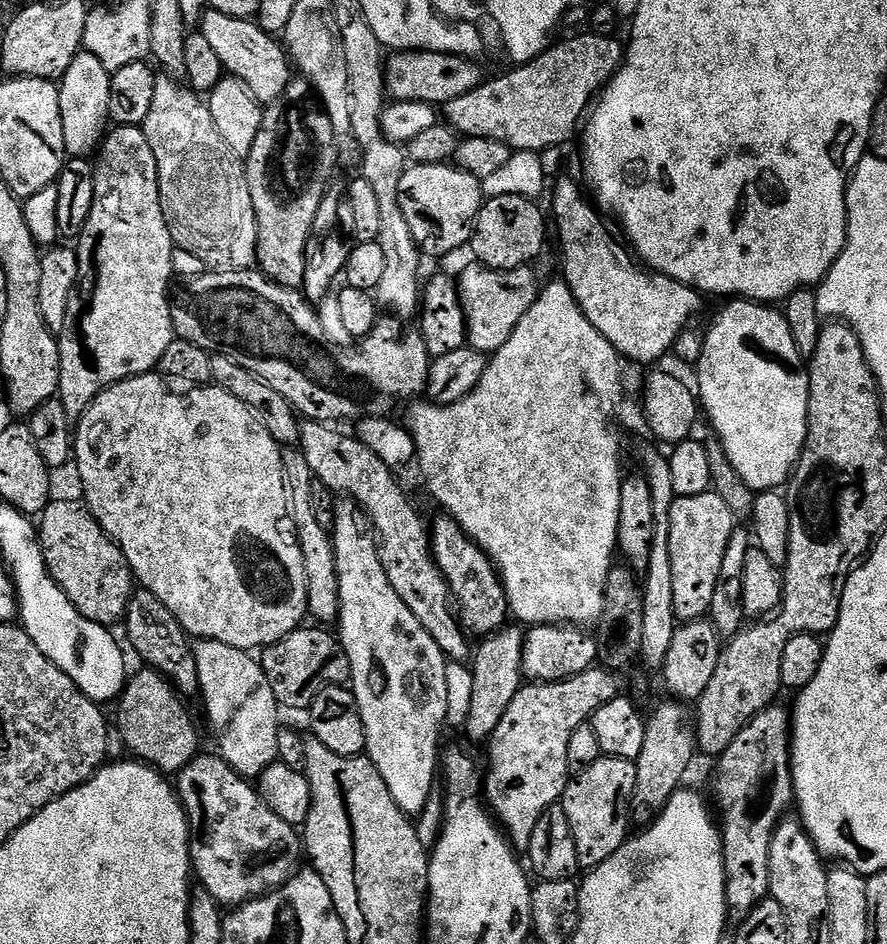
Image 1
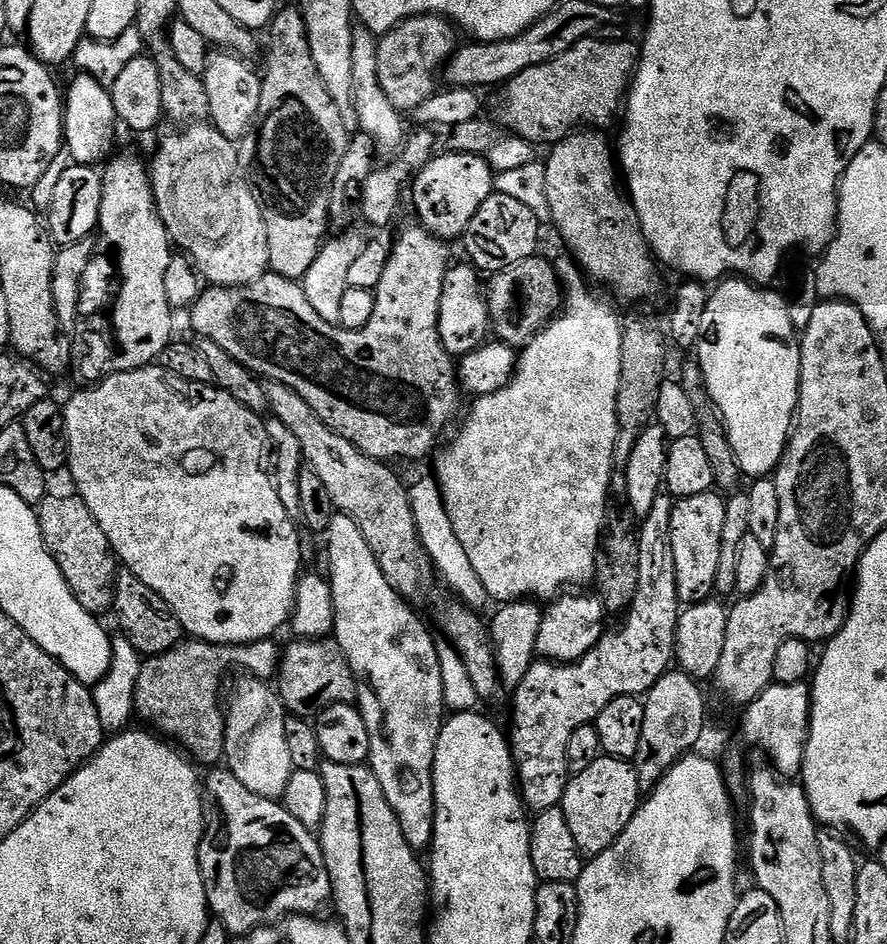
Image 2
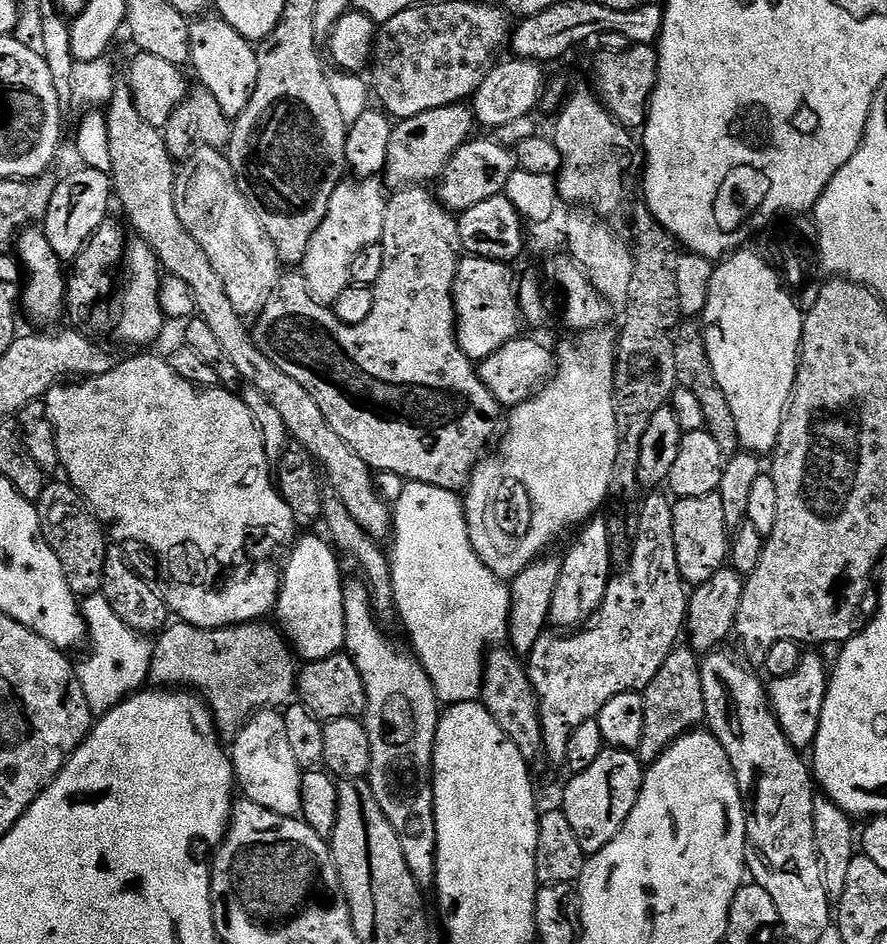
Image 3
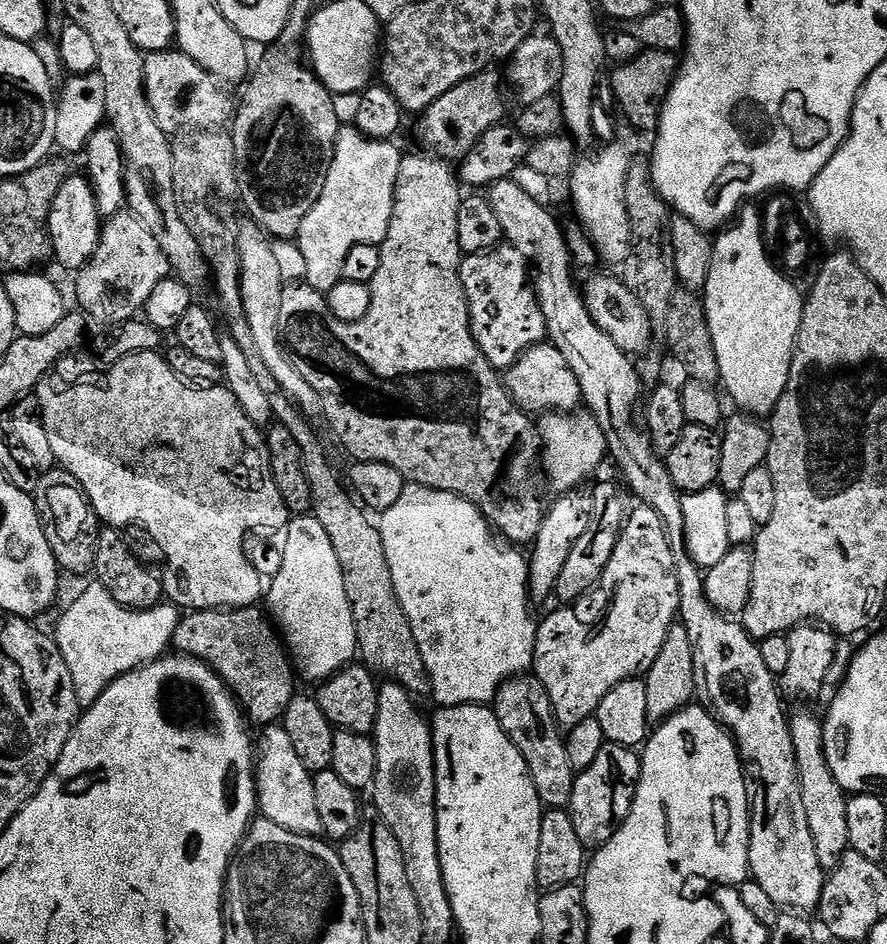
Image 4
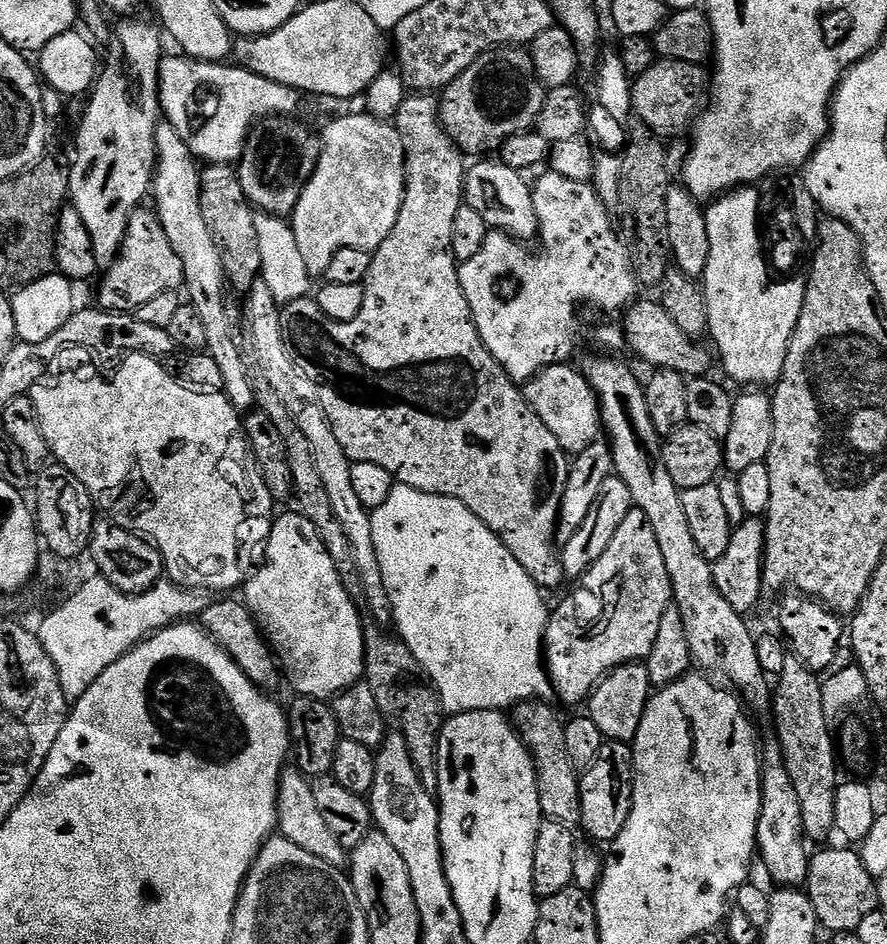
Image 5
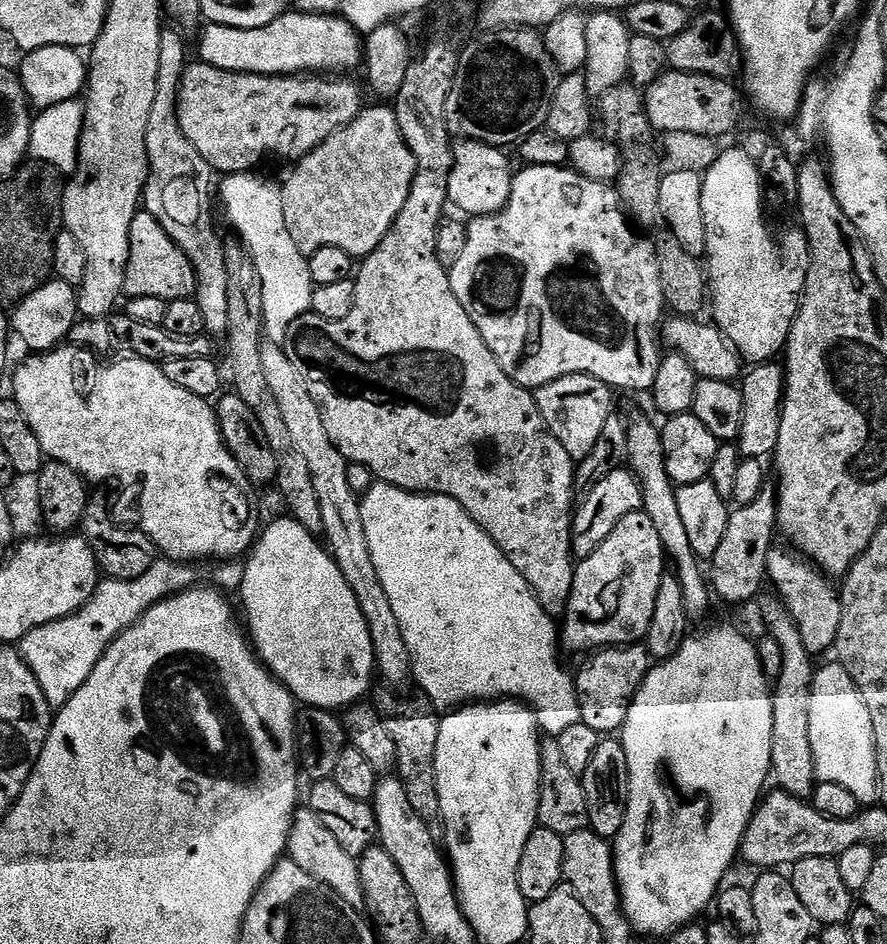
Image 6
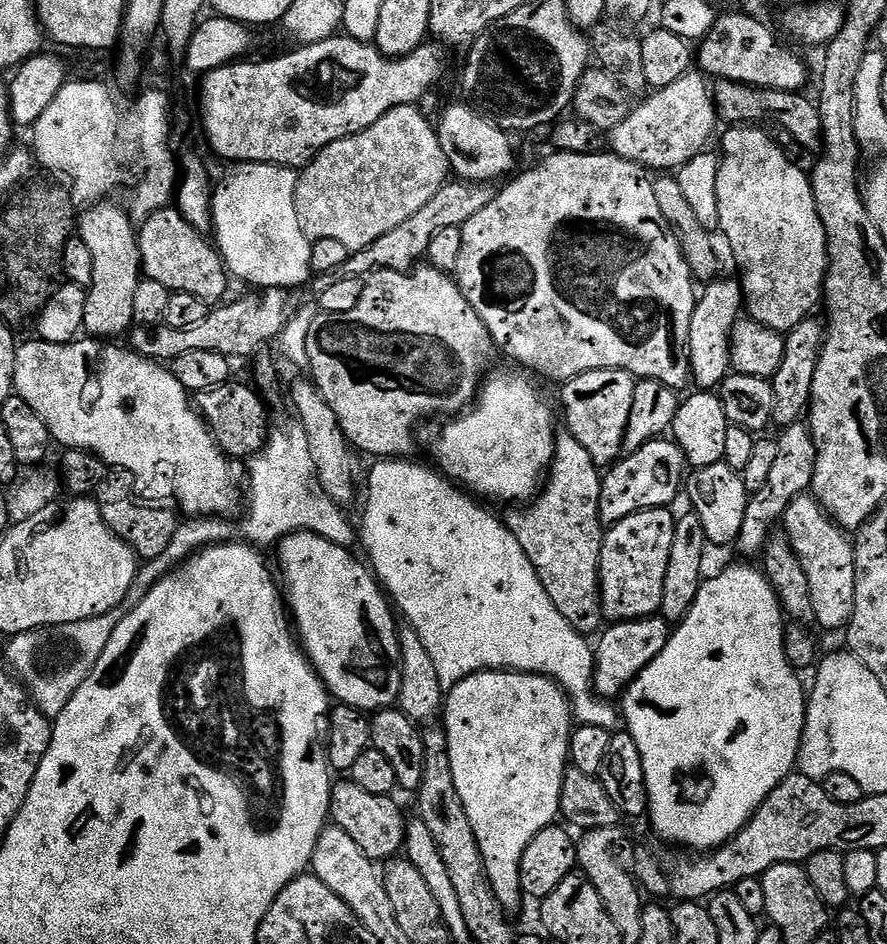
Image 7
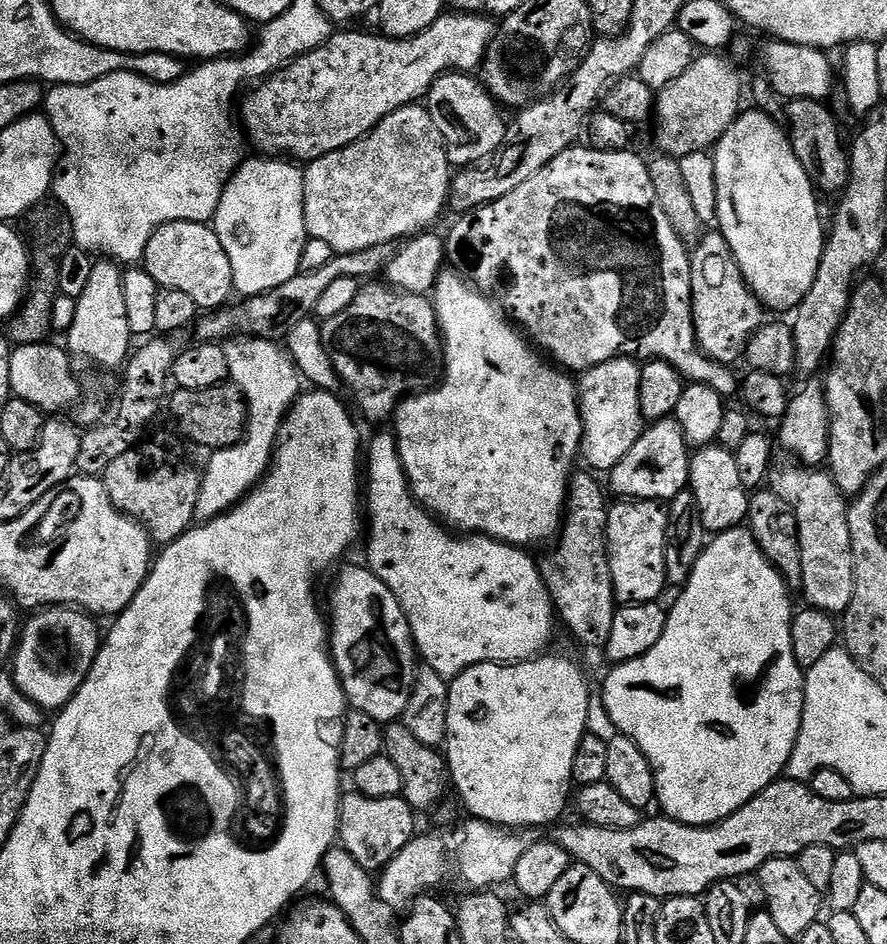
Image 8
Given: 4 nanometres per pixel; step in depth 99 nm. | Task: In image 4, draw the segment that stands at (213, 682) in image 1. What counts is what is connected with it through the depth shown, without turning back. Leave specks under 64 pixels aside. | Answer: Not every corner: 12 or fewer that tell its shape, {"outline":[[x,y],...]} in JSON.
{"outline":[[283,726],[258,740],[261,817],[319,837],[313,773]]}

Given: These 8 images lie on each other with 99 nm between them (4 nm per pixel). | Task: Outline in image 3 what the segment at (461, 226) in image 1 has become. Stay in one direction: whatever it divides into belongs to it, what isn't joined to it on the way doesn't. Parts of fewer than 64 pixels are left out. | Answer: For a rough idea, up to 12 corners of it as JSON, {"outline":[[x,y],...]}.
{"outline":[[473,138],[450,158],[434,195],[459,214],[501,195],[513,149]]}

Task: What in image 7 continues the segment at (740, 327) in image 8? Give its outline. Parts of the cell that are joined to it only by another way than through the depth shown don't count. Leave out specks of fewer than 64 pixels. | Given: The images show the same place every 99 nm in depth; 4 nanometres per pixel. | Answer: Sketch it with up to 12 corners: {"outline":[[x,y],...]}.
{"outline":[[741,281],[699,293],[688,343],[697,389],[730,375],[732,328],[745,308]]}

